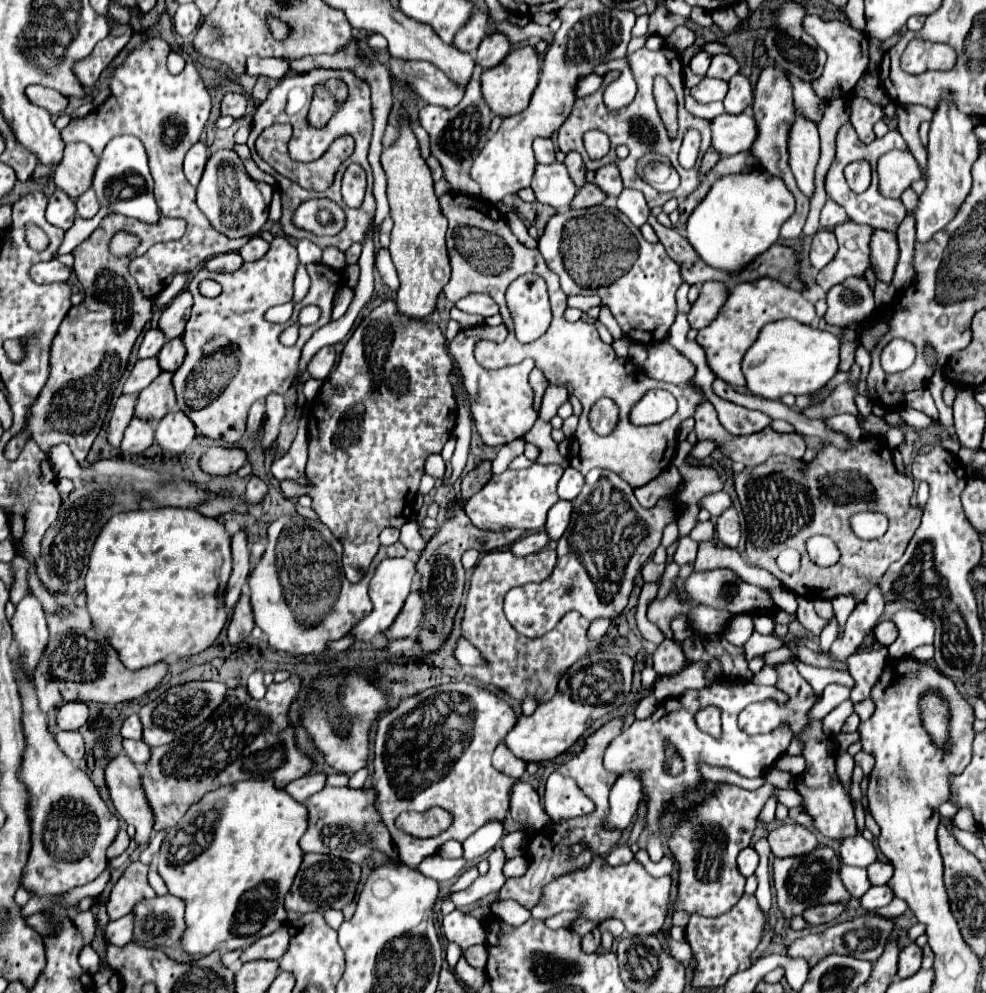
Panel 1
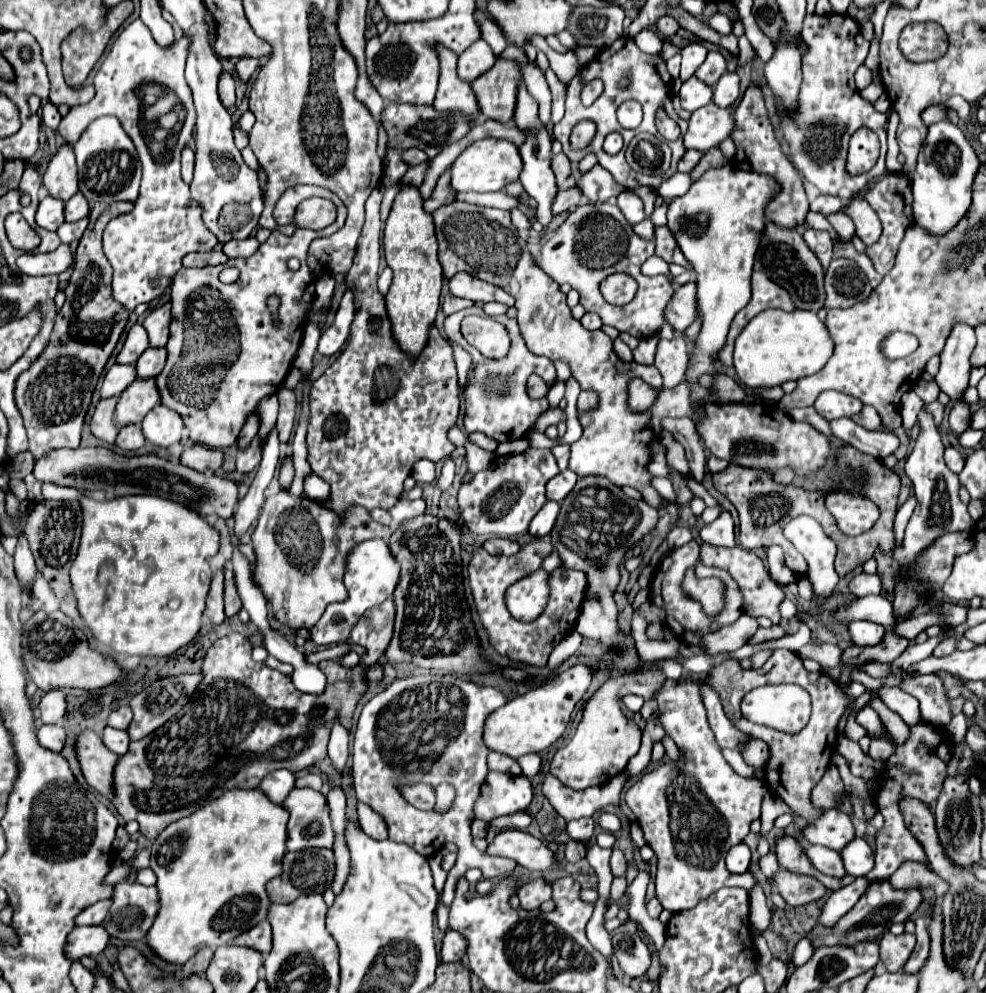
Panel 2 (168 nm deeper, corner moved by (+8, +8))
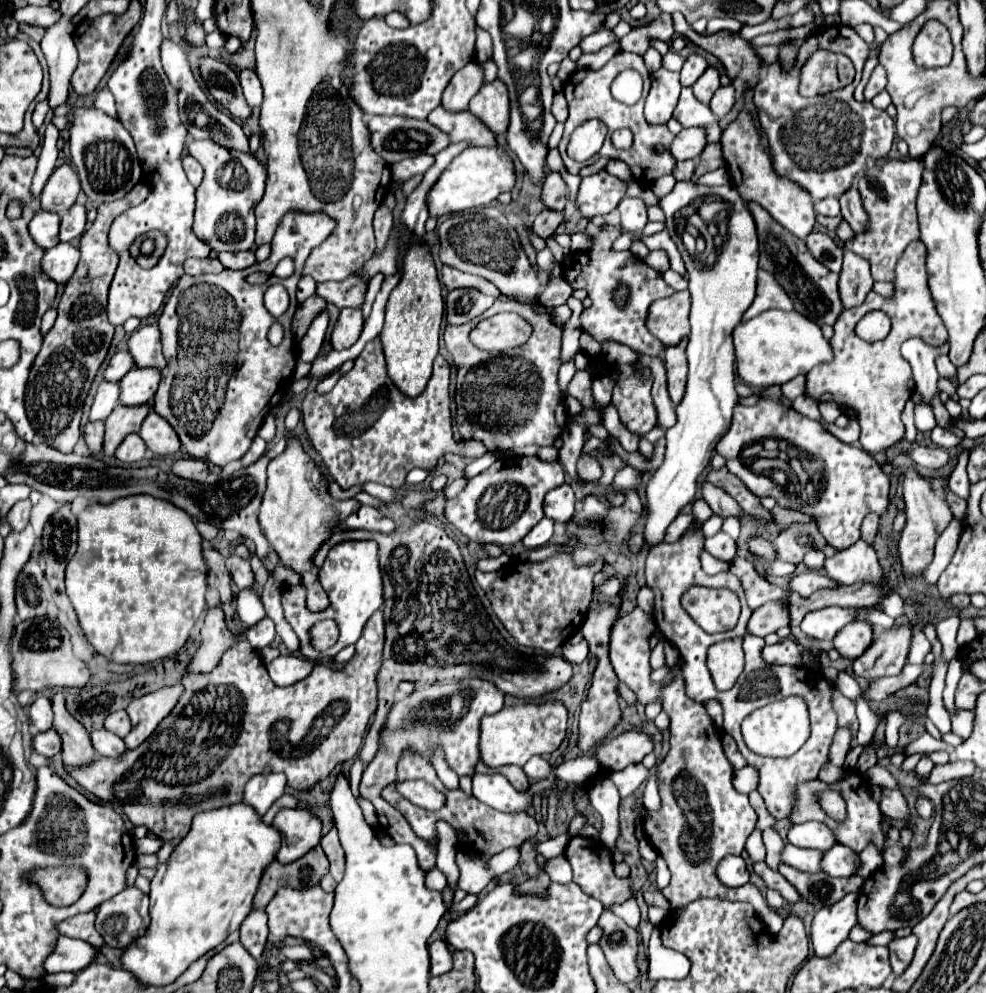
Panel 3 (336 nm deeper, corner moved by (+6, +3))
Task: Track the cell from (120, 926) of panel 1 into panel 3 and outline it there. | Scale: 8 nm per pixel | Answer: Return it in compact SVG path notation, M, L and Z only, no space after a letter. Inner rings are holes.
M61 936L55 944L55 950L45 958L43 968L47 974L79 972L91 964L95 954L97 954L97 950L91 948L89 944Z

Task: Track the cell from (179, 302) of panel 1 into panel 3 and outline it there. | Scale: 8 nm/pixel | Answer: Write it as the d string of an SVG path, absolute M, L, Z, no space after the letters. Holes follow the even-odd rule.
M157 324L139 326L127 340L127 350L133 356L137 368L165 368L165 358L161 352L161 334Z

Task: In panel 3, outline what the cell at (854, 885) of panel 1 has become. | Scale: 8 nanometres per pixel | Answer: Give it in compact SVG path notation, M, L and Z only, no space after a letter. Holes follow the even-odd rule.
M785 844L785 848L781 850L781 862L789 864L801 872L819 872L821 870L821 852Z

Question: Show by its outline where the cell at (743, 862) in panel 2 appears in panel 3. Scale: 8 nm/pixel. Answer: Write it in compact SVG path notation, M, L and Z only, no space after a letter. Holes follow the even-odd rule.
M725 856L717 864L717 878L727 888L737 888L749 882L749 872L741 856Z

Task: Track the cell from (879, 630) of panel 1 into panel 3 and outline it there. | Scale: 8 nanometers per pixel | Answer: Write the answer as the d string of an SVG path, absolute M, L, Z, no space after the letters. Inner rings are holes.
M853 622L841 628L833 638L833 648L849 660L859 658L873 642L873 628L867 622Z

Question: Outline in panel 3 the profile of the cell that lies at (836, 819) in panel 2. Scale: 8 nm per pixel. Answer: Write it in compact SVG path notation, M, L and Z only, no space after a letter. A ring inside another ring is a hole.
M805 822L805 824L795 824L787 832L787 840L793 846L801 848L815 848L815 850L829 850L835 844L833 832L821 824L821 822Z

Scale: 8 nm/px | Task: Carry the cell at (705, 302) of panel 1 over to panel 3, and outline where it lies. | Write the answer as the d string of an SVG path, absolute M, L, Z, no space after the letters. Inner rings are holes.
M675 292L669 298L655 300L649 308L647 328L665 346L679 344L683 336L689 334L689 292Z

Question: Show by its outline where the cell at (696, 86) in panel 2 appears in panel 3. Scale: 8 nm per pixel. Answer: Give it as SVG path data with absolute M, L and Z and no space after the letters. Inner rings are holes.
M683 88L681 90L681 98L675 106L675 112L673 112L673 118L679 120L679 124L683 128L691 128L691 126L697 126L697 128L705 128L705 134L707 134L707 142L719 142L721 138L721 130L719 130L719 124L717 124L717 118L713 116L711 108L697 102L691 88Z

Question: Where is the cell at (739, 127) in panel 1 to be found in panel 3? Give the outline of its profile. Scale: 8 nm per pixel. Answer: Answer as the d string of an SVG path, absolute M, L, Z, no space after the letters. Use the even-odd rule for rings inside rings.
M685 128L673 138L669 152L675 160L691 160L701 154L705 144L707 144L707 140L705 140L705 132L701 128Z

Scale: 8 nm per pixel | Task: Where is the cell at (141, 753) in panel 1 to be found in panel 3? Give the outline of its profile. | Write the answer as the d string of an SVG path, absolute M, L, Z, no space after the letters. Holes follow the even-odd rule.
M105 728L91 732L91 744L99 756L107 756L107 758L117 758L127 750L123 738L115 736L113 732L107 732Z

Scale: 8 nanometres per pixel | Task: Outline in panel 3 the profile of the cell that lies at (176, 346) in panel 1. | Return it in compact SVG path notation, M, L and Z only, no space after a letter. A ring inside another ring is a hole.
M133 368L119 382L119 404L121 406L141 406L147 404L157 392L161 372L155 368Z

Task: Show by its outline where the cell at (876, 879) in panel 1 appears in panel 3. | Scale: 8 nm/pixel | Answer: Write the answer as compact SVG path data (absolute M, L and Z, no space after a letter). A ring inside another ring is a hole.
M835 844L829 848L829 852L823 852L821 858L821 870L829 876L851 876L857 870L857 854L849 848L843 848L841 844Z

